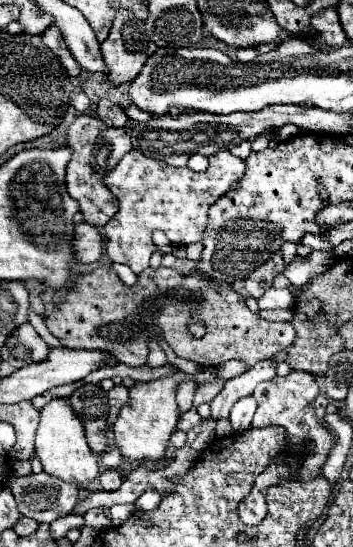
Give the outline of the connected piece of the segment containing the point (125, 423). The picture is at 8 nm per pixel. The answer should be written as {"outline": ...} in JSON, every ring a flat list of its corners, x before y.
{"outline":[[206,368,197,374,184,374,178,372,172,378,160,378,154,382,136,382,134,388,130,388,130,402,120,410,118,420,112,428,114,442,128,462,160,462,166,454,170,436,178,422,178,404,176,404,176,386,180,382,196,382,197,384,215,381,217,371,215,368]]}

